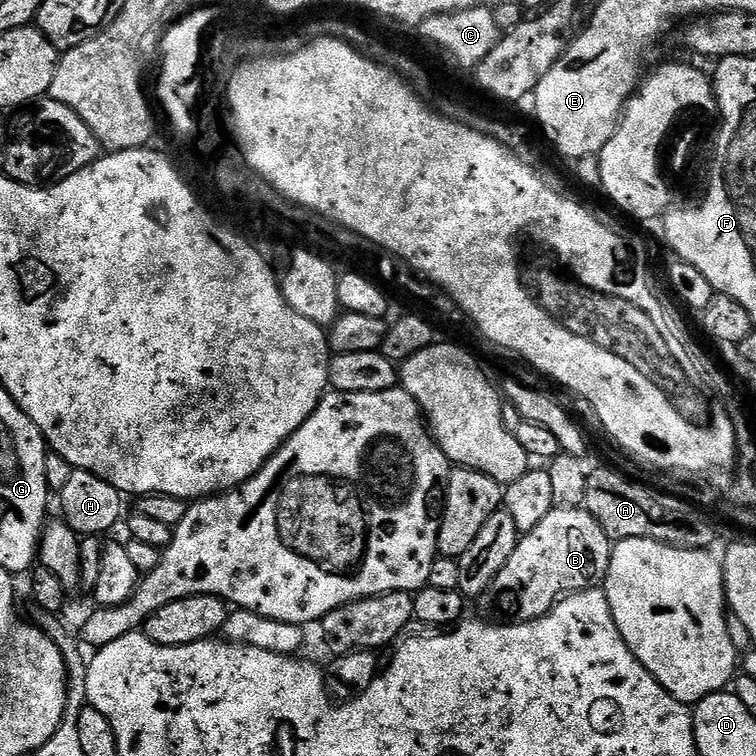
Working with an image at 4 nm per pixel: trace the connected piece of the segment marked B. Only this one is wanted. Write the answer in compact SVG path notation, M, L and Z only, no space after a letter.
M553 508L550 514L546 514L546 518L542 518L542 522L538 522L538 526L534 526L534 530L521 535L514 554L510 554L510 562L502 566L498 578L494 578L492 585L479 597L478 604L484 607L483 615L504 622L536 620L539 616L546 615L551 612L557 600L573 592L584 592L587 588L597 587L603 581L608 574L613 547L614 541L606 534L606 530L602 530L602 526L598 526L587 508Z

